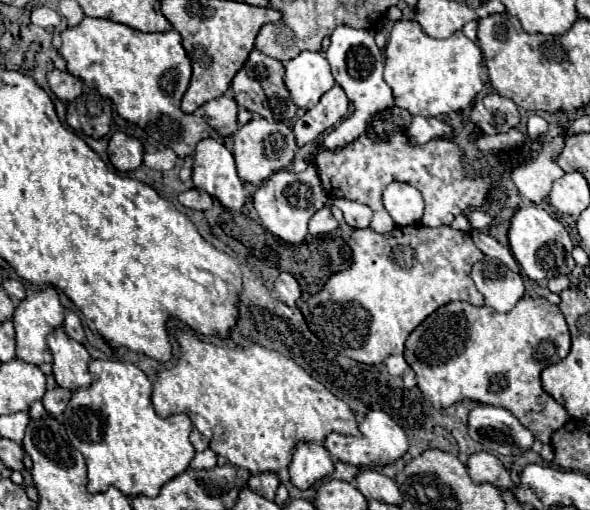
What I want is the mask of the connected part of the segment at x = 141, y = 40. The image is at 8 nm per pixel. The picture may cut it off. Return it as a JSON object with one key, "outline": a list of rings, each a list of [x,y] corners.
{"outline":[[[86,16],[76,28],[66,28],[60,38],[60,54],[66,60],[66,70],[90,88],[96,88],[104,98],[110,98],[124,120],[144,128],[154,140],[172,148],[180,158],[192,156],[196,144],[204,138],[224,142],[202,116],[184,114],[180,110],[180,100],[190,84],[192,66],[176,30],[144,34],[126,24]]]}

